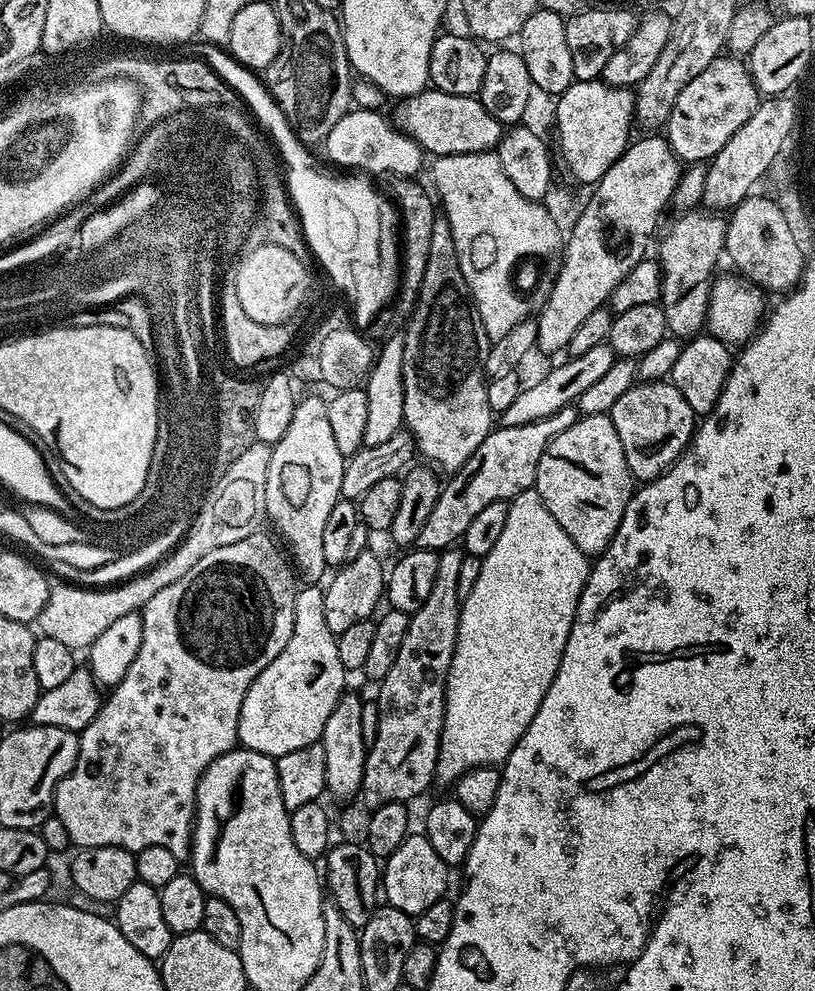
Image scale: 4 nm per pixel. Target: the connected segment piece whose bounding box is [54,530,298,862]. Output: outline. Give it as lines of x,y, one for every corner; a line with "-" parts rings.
257,530
242,542
234,542
234,546
222,546
218,550
210,550
206,558
201,558
196,565
178,578
178,582
170,582
170,586
162,586
150,602
142,609
144,625
142,626
142,646
138,646
138,658
130,662
130,670
126,670
126,678
107,693
106,699
100,705
100,712
79,733
80,749
76,764
66,778
56,788
56,803
54,815
66,826
73,845
77,849
97,848
98,846
118,846
133,854
146,850
146,846
166,846
166,850
174,853
174,858
182,862
192,855
192,826
196,822
196,801
200,791
200,781
212,763
220,756
225,756
237,747
240,735
238,722
242,714
242,702
258,674
282,654
286,642
290,642
290,634
294,634
294,598
298,591
297,573
290,563
289,557
280,553
281,545
275,539
263,536
263,531

